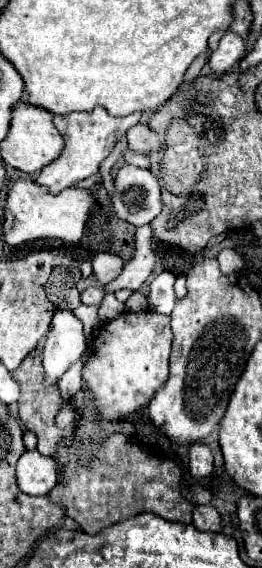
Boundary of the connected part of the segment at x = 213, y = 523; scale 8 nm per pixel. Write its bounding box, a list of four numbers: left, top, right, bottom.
[192,504,222,533]

